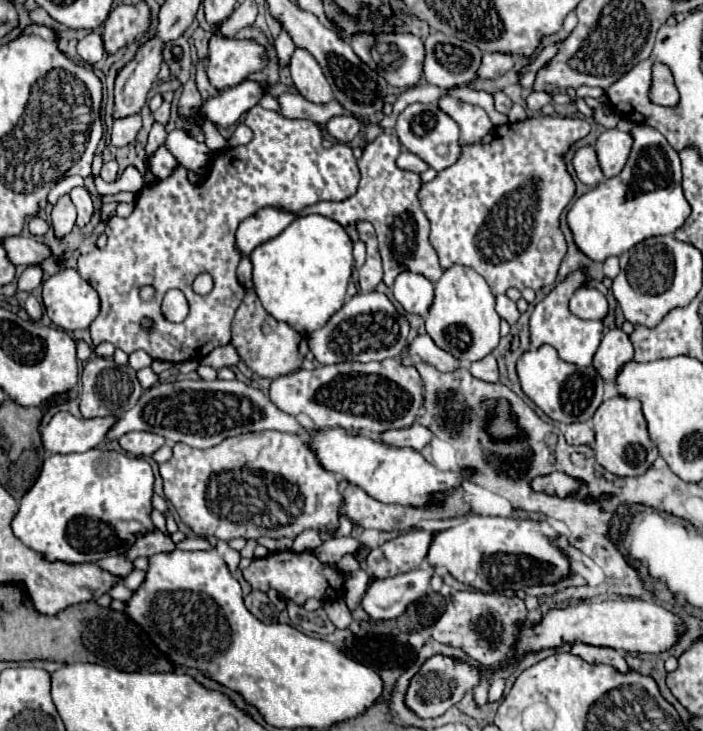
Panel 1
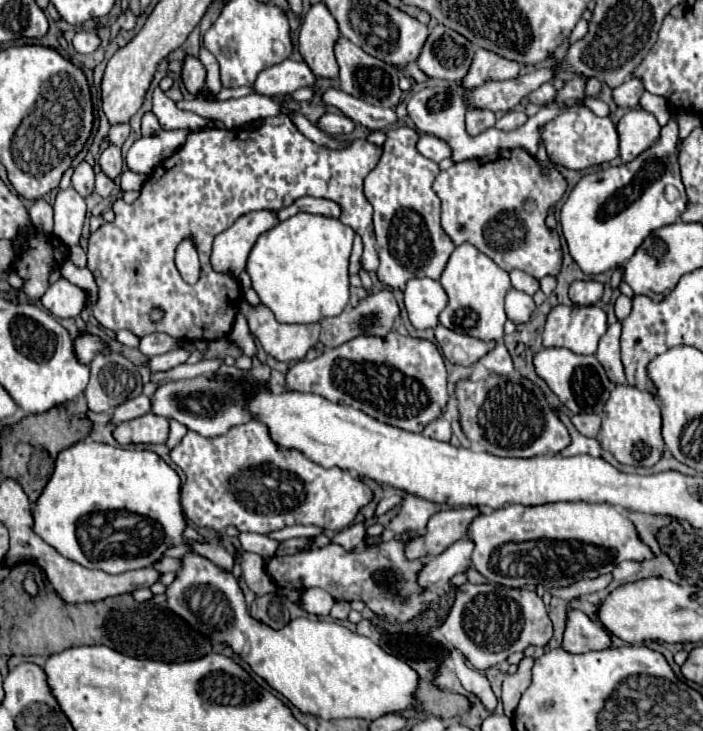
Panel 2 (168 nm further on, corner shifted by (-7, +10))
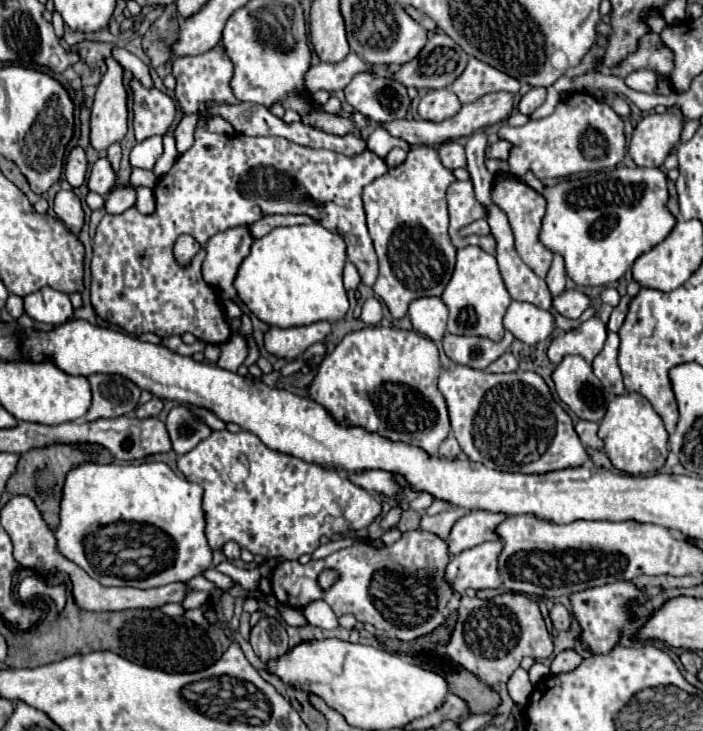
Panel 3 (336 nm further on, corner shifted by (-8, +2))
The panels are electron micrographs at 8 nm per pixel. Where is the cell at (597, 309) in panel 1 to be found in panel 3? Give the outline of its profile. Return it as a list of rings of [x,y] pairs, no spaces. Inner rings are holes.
[[[567,290],[561,296],[553,298],[553,306],[565,318],[577,320],[591,306],[591,298],[587,294],[583,294],[583,292],[579,292],[579,290]]]

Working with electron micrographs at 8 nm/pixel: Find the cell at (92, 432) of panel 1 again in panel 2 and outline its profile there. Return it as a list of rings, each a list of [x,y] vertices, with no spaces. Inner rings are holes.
[[[142,394],[142,396],[138,396],[138,398],[134,398],[134,400],[128,400],[126,404],[120,404],[120,406],[112,412],[112,422],[126,422],[126,420],[144,416],[146,412],[150,412],[150,408],[152,408],[150,398]]]

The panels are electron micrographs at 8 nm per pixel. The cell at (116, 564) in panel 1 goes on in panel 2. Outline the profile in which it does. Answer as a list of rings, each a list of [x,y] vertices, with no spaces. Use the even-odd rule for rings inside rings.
[[[162,557],[156,564],[153,564],[161,573],[176,572],[181,568],[180,560],[178,558]]]

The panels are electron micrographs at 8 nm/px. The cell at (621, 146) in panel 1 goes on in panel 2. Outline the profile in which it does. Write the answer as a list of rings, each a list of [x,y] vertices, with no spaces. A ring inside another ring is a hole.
[[[642,108],[630,110],[618,122],[618,136],[620,158],[624,164],[628,164],[660,140],[660,124],[650,112]]]

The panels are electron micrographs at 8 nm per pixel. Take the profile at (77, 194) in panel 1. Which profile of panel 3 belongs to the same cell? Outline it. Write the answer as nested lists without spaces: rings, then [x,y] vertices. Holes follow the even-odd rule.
[[[81,148],[71,150],[67,166],[65,166],[65,180],[73,188],[79,188],[85,184],[85,180],[87,180],[87,158],[85,158],[85,152]]]

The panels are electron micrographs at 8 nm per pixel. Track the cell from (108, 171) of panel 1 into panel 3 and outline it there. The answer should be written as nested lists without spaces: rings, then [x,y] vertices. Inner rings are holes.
[[[99,158],[95,164],[93,164],[93,170],[89,174],[89,190],[91,192],[97,192],[101,196],[107,196],[115,184],[115,170],[111,168],[111,162],[107,158]]]

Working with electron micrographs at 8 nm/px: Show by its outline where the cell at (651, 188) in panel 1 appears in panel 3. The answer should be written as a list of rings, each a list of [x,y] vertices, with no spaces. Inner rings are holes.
[[[609,168],[581,178],[563,180],[557,186],[549,186],[547,190],[541,190],[541,180],[535,178],[533,172],[527,172],[521,180],[545,196],[547,214],[543,218],[539,240],[549,250],[559,252],[563,256],[565,270],[577,286],[615,284],[627,270],[631,270],[631,266],[641,254],[663,242],[677,224],[677,218],[667,210],[669,180],[661,168]]]

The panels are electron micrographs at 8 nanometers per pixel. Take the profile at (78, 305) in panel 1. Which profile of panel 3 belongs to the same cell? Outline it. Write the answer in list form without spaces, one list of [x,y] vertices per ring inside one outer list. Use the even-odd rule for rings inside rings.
[[[41,288],[25,296],[25,312],[43,324],[59,326],[73,316],[73,306],[67,294],[53,288]]]

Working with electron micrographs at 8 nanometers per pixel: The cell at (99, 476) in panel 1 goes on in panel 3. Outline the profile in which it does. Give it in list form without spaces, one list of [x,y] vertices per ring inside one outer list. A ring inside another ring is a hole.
[[[85,462],[77,468],[71,468],[67,472],[65,484],[63,484],[63,496],[61,496],[61,510],[59,510],[59,528],[55,530],[57,538],[57,550],[77,566],[81,566],[91,578],[99,580],[105,586],[135,586],[135,588],[153,588],[153,586],[165,586],[171,582],[187,582],[189,578],[201,574],[211,566],[211,548],[207,544],[207,538],[203,534],[205,520],[203,520],[203,508],[201,508],[203,490],[199,484],[187,482],[185,478],[179,478],[167,464],[163,462],[123,462],[123,464],[95,464]]]

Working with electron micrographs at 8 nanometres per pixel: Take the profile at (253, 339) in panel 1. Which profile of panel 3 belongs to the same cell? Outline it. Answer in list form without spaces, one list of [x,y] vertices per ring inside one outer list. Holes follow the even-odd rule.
[[[315,322],[299,328],[269,328],[265,332],[265,348],[269,354],[285,360],[293,360],[303,354],[311,344],[323,342],[331,330],[329,322]]]

